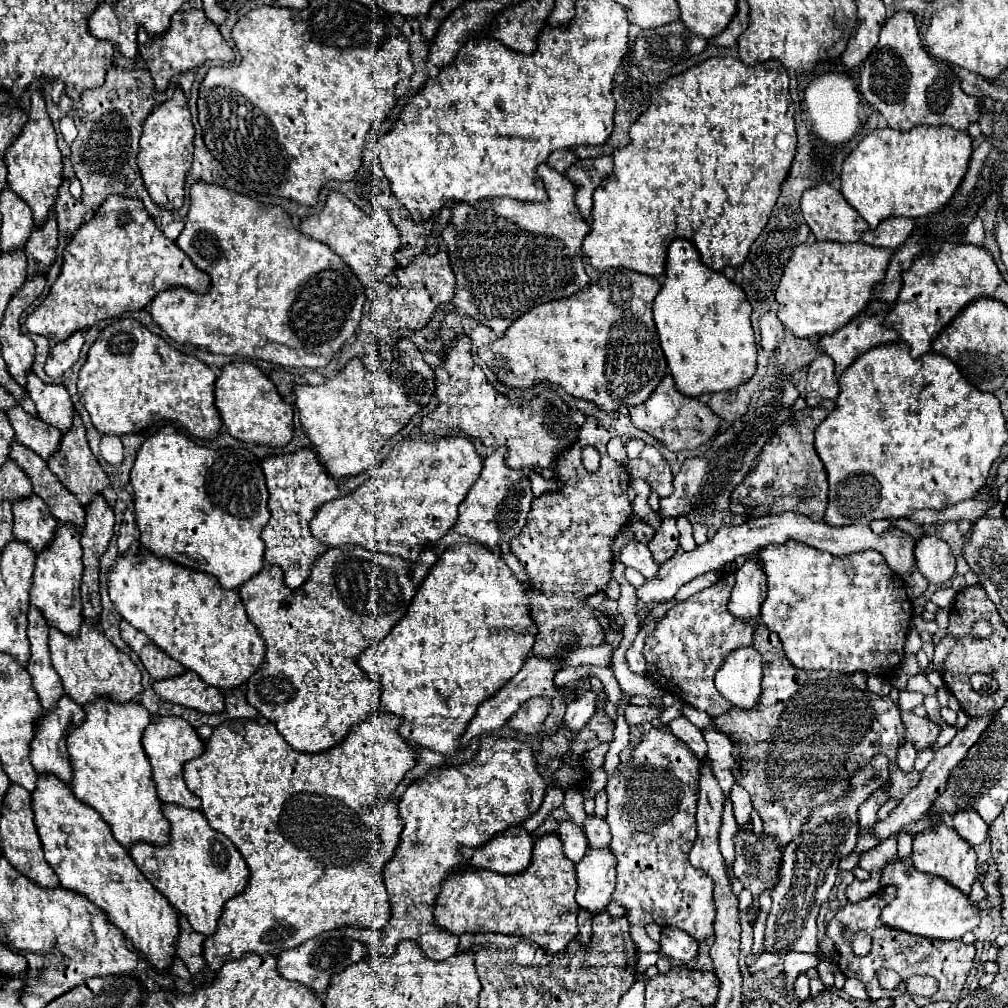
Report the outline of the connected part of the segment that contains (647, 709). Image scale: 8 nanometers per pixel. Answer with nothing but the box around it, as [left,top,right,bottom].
[626,706,662,726]

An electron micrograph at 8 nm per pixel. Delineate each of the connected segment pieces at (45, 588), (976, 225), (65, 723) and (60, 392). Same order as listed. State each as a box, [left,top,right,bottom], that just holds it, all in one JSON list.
[[32,528,82,636],[950,218,984,244],[30,696,86,784],[28,372,74,434]]

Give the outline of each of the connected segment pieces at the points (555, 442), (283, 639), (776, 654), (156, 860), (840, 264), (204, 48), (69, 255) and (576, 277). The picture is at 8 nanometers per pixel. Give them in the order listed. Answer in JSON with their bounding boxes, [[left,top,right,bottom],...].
[[420,336,578,468],[238,544,438,754],[714,624,918,848],[130,804,250,936],[776,242,894,338],[138,10,234,92],[26,196,210,342],[442,164,590,336]]

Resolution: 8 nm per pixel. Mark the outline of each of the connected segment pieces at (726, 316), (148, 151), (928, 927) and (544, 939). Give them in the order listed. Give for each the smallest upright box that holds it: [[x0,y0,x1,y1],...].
[[654,238,756,398],[138,88,194,210],[880,862,980,940],[434,834,578,954]]

